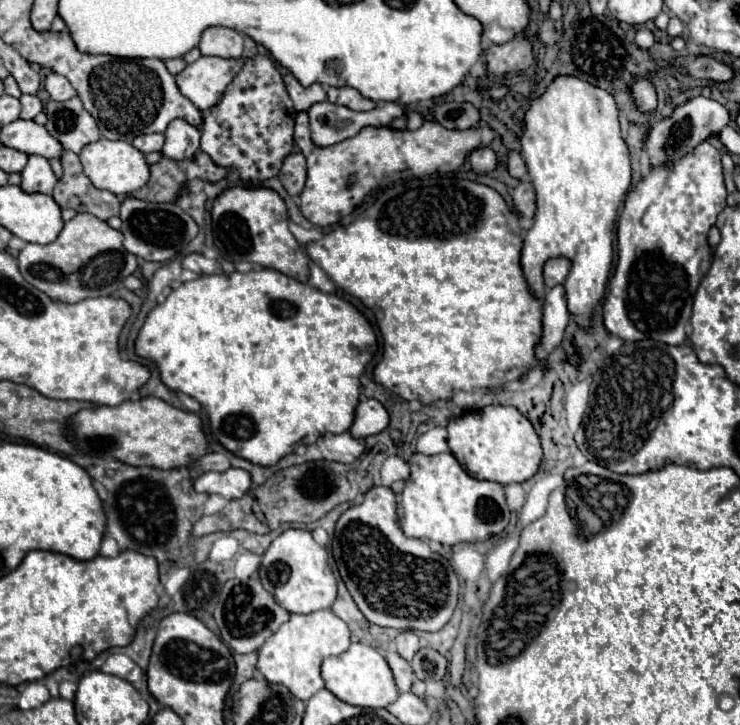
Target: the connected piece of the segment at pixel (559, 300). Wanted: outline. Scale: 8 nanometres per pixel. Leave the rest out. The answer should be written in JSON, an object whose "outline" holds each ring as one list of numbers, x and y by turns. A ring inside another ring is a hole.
{"outline":[[558,284,548,290,544,296,544,316,542,316,542,342,536,346,538,360,546,360,550,352,562,342,564,330,570,322,572,314,566,306,564,286]]}

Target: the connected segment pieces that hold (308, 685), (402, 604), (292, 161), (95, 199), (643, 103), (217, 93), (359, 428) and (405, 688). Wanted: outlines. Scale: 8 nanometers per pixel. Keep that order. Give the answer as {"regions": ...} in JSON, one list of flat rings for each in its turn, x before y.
{"regions":[[[318,610,306,616,292,614,282,628,266,640,258,650,258,670,272,684,286,686,298,700,308,702,320,688,324,688,324,678,320,674,320,664,326,656,344,654,350,648,350,630,344,620,334,616,330,610]],[[388,486,368,490,360,504,350,506,338,518,332,554,348,592,368,622,396,630,436,632,452,618,458,578,450,562,432,552,424,540,404,536,396,518,396,494]],[[300,152,288,154,284,158,280,172,278,172,278,178,282,180,282,184,290,196,298,196,304,188,304,182,306,182,306,160,304,160,304,156]],[[66,150,62,156,64,176,58,180,54,188,54,200,62,208,74,208,76,212,94,214,100,220,108,220,110,216,120,214,120,200,116,194,108,190,98,190,82,172,80,158]],[[640,80,632,86,632,92,634,92,634,100,638,102,640,110,650,112,656,108,656,92,652,84,646,84,646,80]],[[200,56,194,64,188,64,178,76,180,92,200,110,214,108,226,86,242,70,238,58,220,58,220,56]],[[362,400,356,408,356,418,350,428,354,438,368,438,380,434,388,426,388,412,378,400]],[[392,650,386,654,386,660,388,660,388,664,390,664,392,672,394,672,394,680,396,680,398,690,400,692,410,692,412,682,414,682,414,672,412,672,410,664]]]}

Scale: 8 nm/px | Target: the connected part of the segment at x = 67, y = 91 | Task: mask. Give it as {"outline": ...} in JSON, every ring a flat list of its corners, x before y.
{"outline":[[50,72,50,74,46,76,44,86,46,86,46,90,48,90,48,94,50,94,52,100,64,102,64,100,70,100,70,98,76,96,76,90,72,88,72,84,70,84,64,76,58,76,58,74,54,74,54,72]]}

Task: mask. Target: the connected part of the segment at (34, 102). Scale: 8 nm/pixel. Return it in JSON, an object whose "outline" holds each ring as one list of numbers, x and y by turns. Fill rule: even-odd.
{"outline":[[22,94,20,96,20,102,22,102,22,112,20,112,20,118,22,120,34,120,34,116,44,110,44,106,42,106,42,102,40,102,38,96]]}

